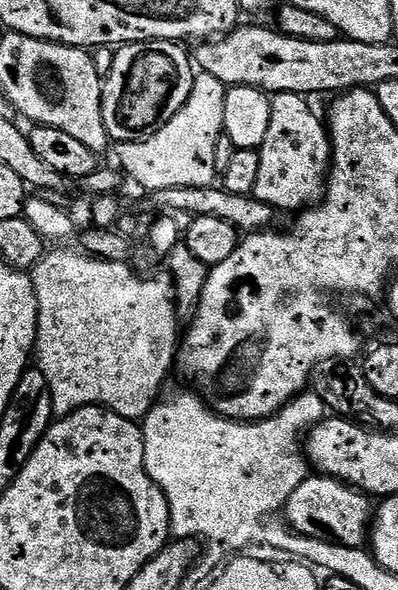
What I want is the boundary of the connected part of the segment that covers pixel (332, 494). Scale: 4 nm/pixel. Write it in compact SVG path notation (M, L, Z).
M312 473L301 481L298 489L294 489L294 493L290 493L282 515L283 518L288 518L287 526L297 536L325 539L326 542L332 543L328 545L348 549L344 547L360 547L363 543L365 546L369 542L370 524L374 518L374 503L363 491L349 487L340 479Z

